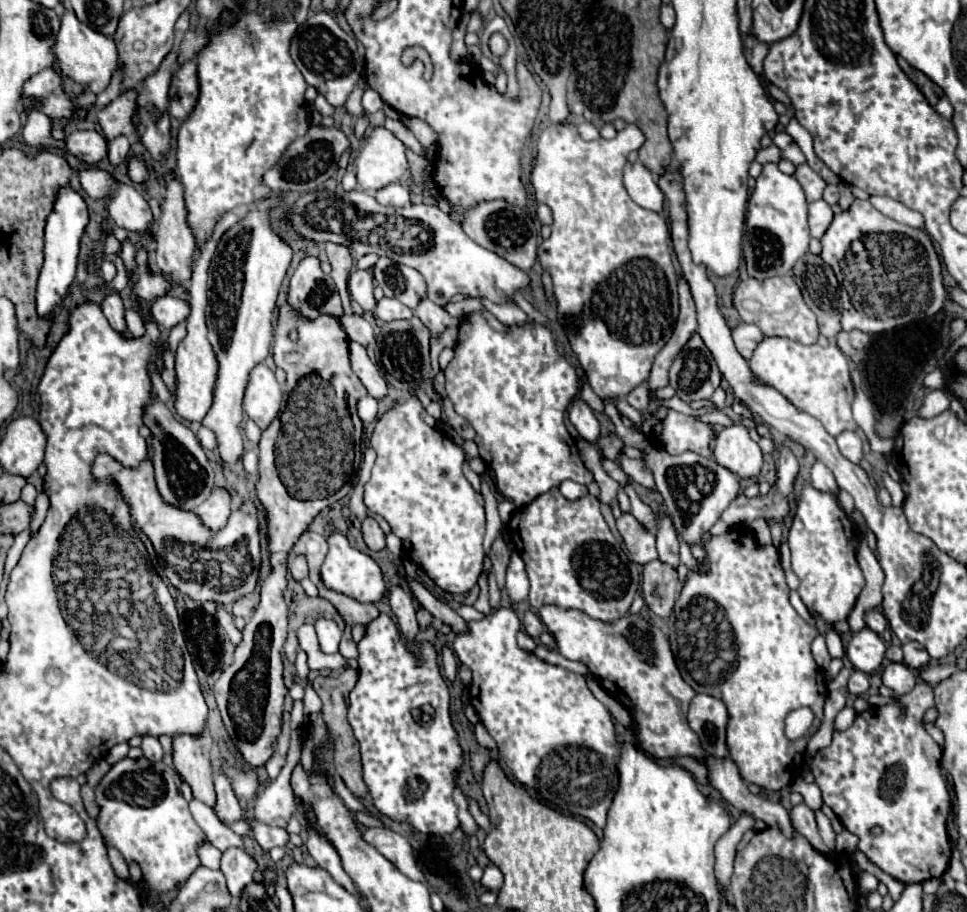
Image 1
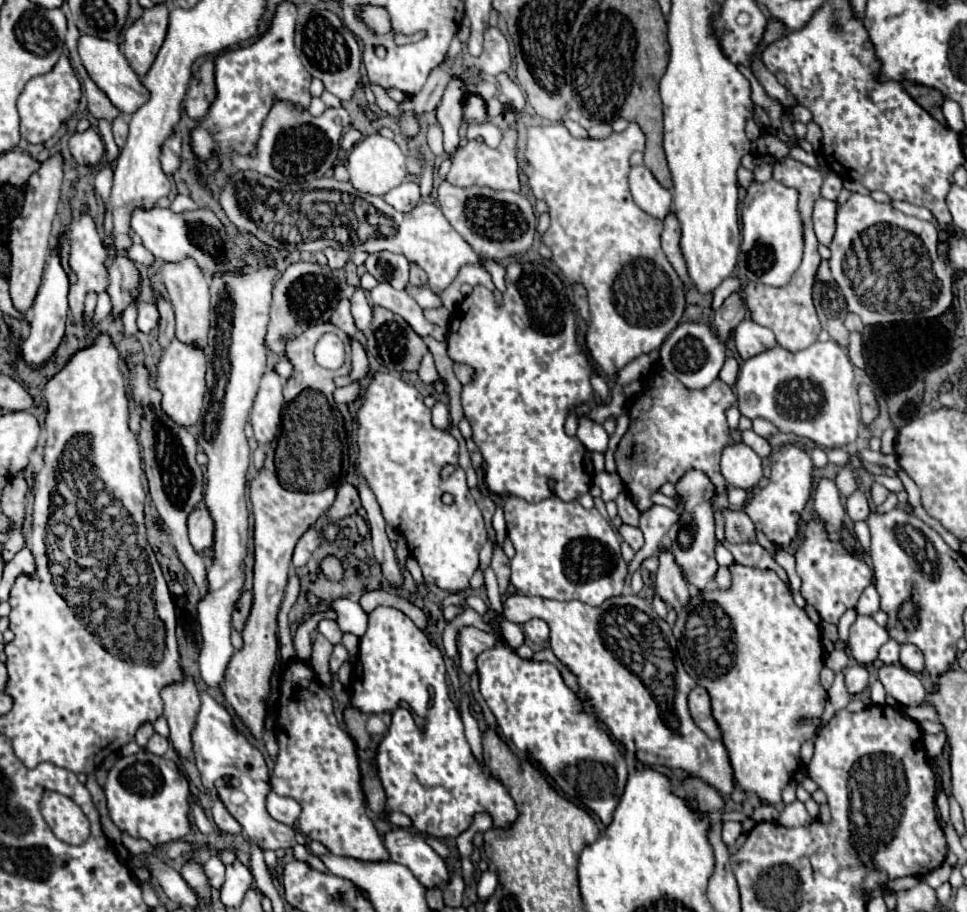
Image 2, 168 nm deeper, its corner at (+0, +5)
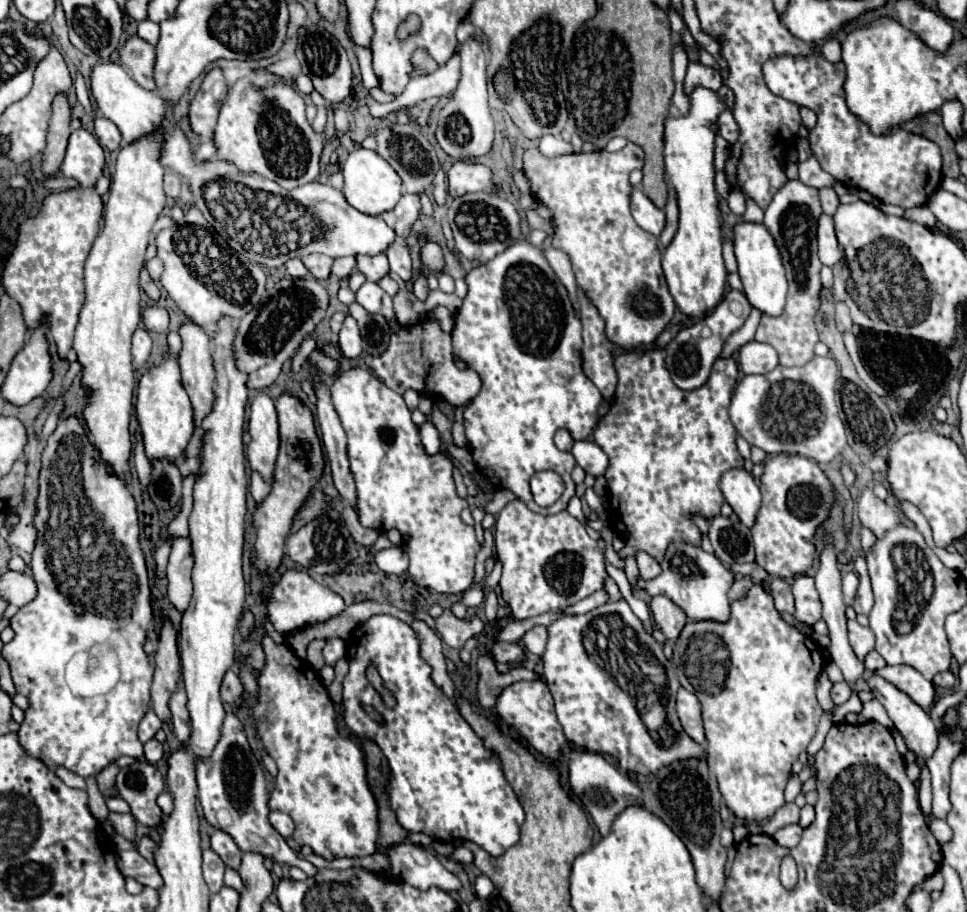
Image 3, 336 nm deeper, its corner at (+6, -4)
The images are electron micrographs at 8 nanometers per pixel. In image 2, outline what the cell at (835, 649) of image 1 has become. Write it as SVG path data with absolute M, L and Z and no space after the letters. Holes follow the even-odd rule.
M817 517L811 523L807 523L805 539L795 553L795 559L797 575L803 581L801 595L807 601L807 605L815 607L827 623L837 623L847 609L855 607L863 589L873 581L871 567L863 559L855 559L853 555L849 555L841 543L829 541Z

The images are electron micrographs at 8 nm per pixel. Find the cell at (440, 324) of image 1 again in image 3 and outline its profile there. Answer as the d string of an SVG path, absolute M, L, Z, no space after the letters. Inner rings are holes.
M397 240L389 246L389 252L385 252L389 258L391 272L395 272L403 282L409 282L413 278L413 266L411 266L411 256L405 240Z

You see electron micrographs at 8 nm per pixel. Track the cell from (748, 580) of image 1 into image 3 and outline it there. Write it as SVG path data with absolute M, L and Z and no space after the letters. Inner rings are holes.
M753 584L743 598L731 602L731 618L727 622L717 622L717 620L687 620L685 628L681 630L679 638L675 640L673 666L675 666L675 672L677 672L677 678L679 678L681 686L687 688L689 692L693 692L699 698L699 702L701 702L705 736L707 736L707 742L709 742L707 764L709 764L709 770L717 776L719 790L721 790L721 796L723 796L727 808L737 818L743 818L743 820L767 820L767 818L771 818L785 804L783 790L785 790L785 784L787 784L787 780L791 776L791 764L809 746L811 738L817 732L819 718L823 714L823 710L821 710L821 706L817 702L817 696L815 696L817 678L819 678L819 674L823 670L823 654L821 654L821 650L817 648L817 644L811 638L809 638L809 646L807 646L807 636L801 634L795 626L789 626L783 620L783 616L773 606L773 596L763 588L763 584Z

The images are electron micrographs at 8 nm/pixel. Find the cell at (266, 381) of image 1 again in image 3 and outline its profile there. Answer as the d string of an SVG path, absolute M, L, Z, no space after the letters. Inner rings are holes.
M259 392L251 402L247 430L251 434L251 442L247 444L247 460L251 470L259 472L265 482L271 482L279 450L279 430L275 404L265 392Z

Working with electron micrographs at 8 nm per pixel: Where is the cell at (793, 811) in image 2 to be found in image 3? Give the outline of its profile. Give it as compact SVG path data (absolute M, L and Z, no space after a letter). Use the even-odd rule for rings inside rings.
M789 824L789 826L779 828L779 830L773 834L773 838L775 838L777 844L787 846L787 848L793 848L793 846L799 842L801 832L803 832L803 828L801 828L799 824Z

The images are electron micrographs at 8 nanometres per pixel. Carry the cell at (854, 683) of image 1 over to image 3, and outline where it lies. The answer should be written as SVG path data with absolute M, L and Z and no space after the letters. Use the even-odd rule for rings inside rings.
M845 680L833 684L833 688L831 688L831 700L833 700L835 704L847 702L847 700L851 698L851 694L853 694L853 690L851 690L851 686L849 686Z

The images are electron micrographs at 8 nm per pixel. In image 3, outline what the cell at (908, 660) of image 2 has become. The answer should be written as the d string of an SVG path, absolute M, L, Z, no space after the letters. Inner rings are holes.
M885 666L879 670L879 676L883 676L893 686L897 686L905 694L909 694L921 708L929 708L933 704L935 686L929 680L925 680L915 668L911 668L911 666Z

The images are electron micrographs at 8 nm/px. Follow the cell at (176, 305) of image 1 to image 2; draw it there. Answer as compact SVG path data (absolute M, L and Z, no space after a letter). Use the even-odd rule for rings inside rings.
M141 303L137 309L137 327L141 333L149 333L159 323L159 311L155 303Z

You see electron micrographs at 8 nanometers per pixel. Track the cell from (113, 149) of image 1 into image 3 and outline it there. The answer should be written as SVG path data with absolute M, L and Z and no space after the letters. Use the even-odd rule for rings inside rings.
M103 116L95 118L95 136L97 136L99 144L103 148L107 148L107 150L119 150L121 142L123 142L119 128L111 120L107 120Z

